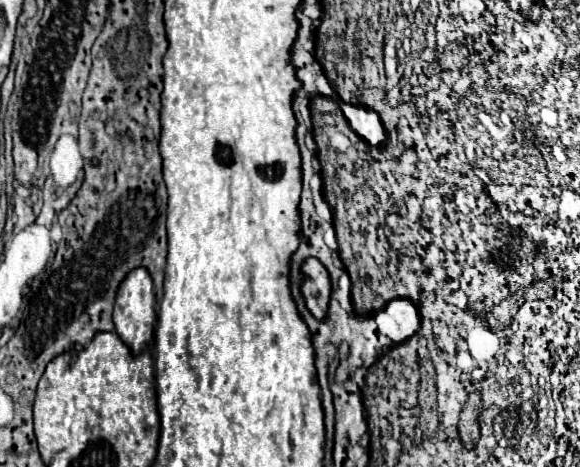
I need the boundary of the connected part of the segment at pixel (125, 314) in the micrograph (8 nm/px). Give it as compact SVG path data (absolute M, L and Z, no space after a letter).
M135 267L131 269L125 279L121 281L115 297L115 311L113 311L113 321L115 321L115 331L119 337L129 345L133 353L141 353L143 347L151 341L153 337L153 327L155 327L155 293L153 293L153 279L145 267Z

